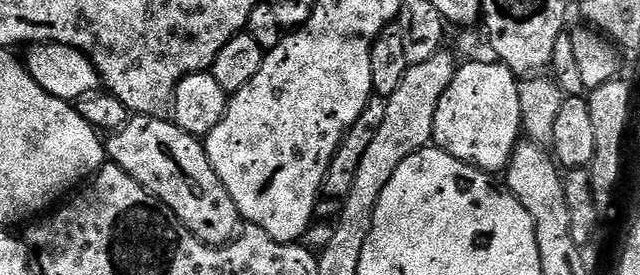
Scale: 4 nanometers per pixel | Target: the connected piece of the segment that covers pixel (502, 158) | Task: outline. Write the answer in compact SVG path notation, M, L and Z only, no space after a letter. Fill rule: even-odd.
M498 61L491 63L467 63L458 68L441 101L437 105L437 117L433 117L433 143L439 150L453 158L488 173L506 172L507 164L521 139L521 101L517 101L519 83L507 66Z

